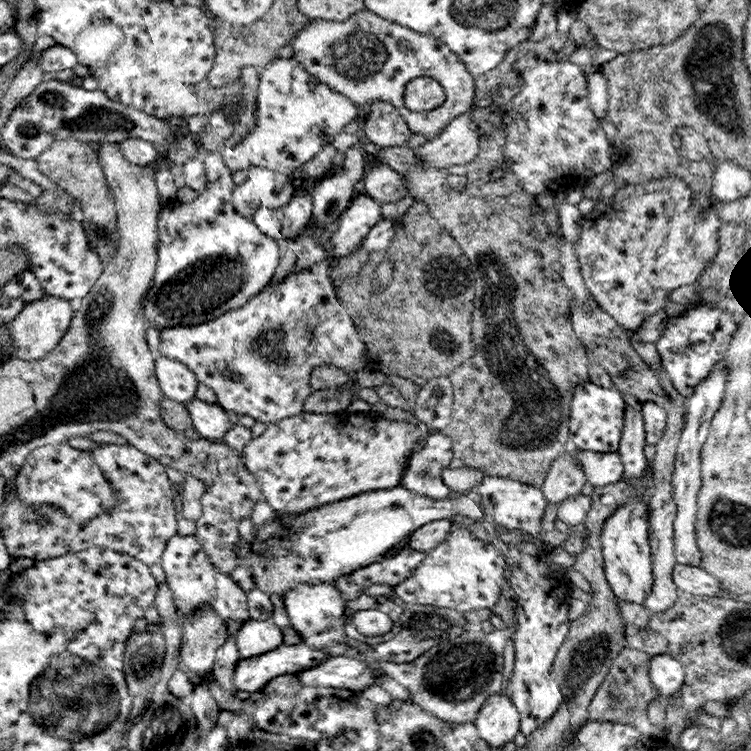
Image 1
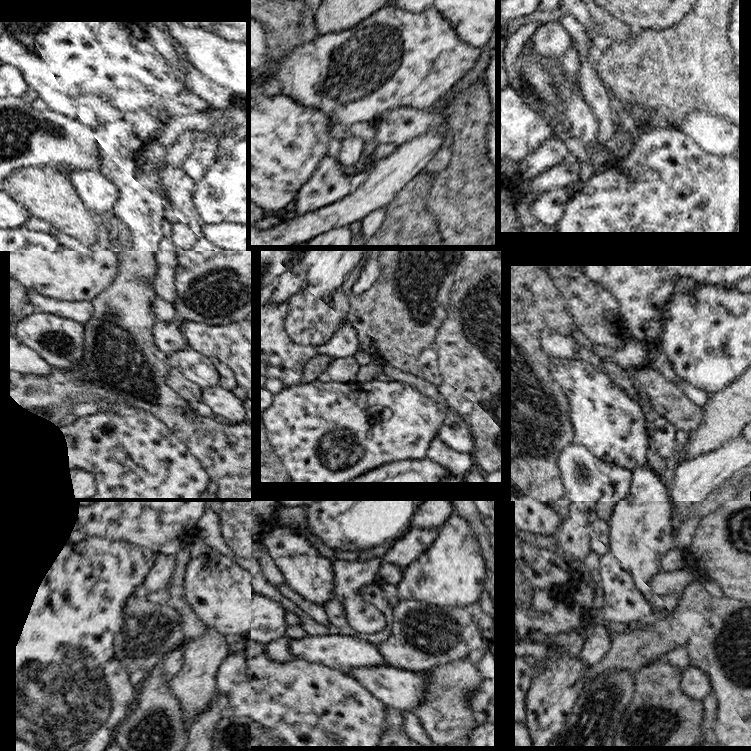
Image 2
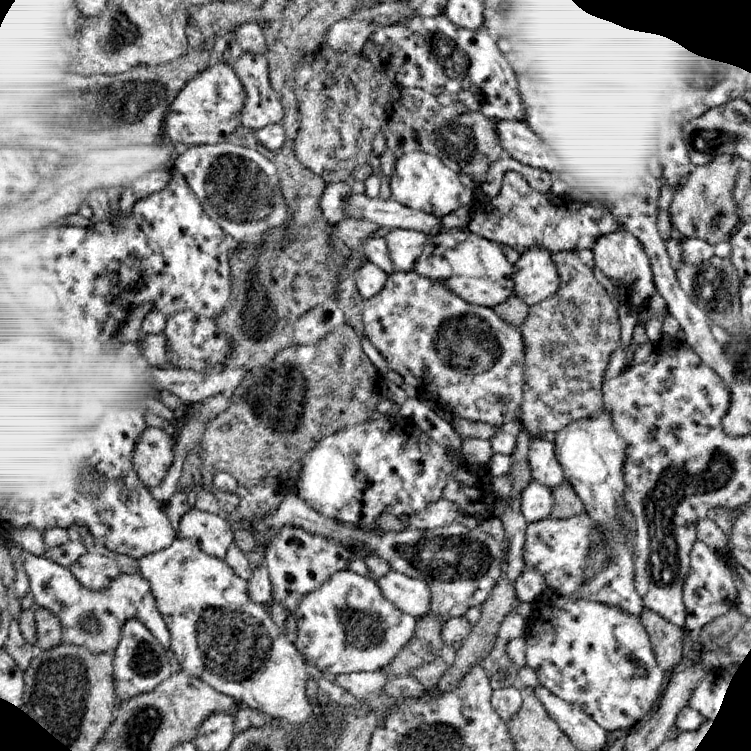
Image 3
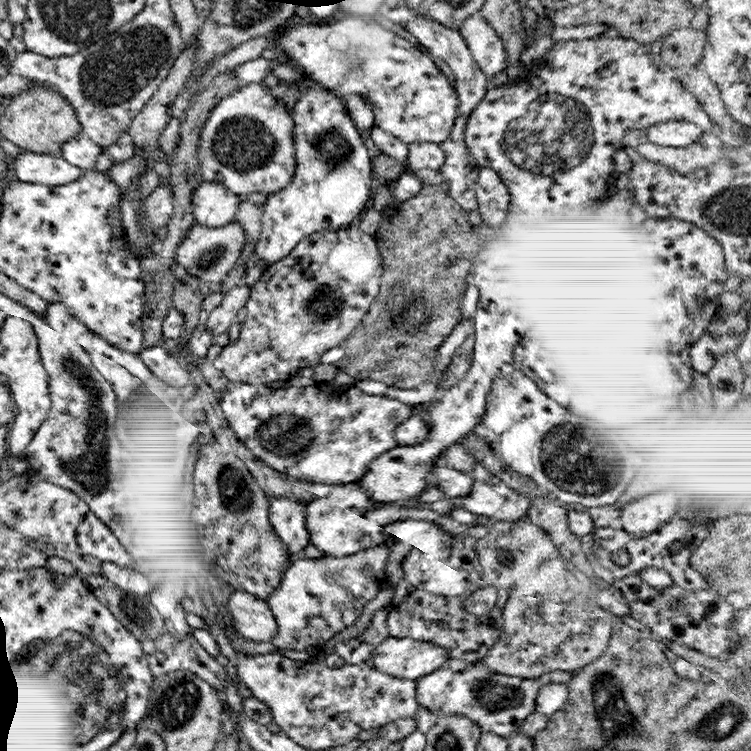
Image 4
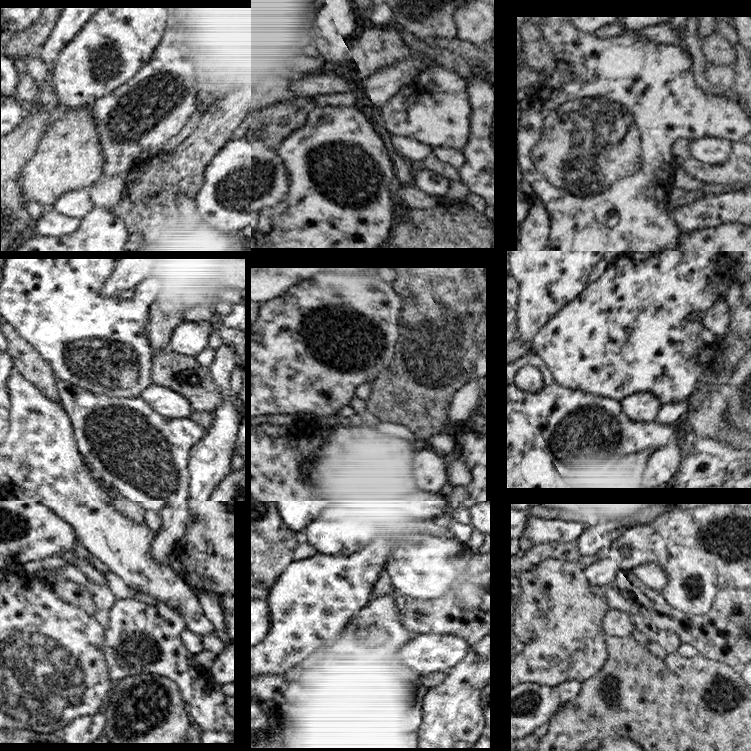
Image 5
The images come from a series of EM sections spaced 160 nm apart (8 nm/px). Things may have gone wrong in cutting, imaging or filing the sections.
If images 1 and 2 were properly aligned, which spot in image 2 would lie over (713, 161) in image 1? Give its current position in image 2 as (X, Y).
(711, 130)

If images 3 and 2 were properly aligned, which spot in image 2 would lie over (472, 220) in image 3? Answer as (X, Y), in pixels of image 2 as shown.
(388, 560)

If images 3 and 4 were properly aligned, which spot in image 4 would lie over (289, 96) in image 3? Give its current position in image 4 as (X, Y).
(576, 567)

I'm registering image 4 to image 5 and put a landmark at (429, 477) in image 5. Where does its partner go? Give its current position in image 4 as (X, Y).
(409, 431)

